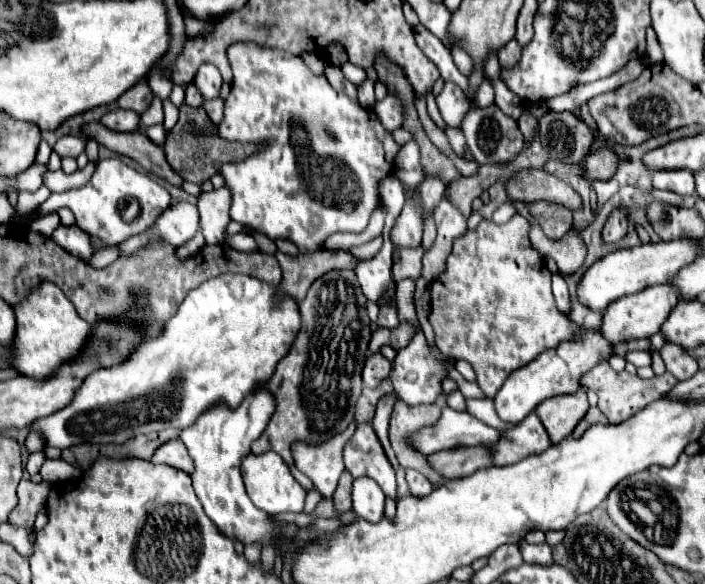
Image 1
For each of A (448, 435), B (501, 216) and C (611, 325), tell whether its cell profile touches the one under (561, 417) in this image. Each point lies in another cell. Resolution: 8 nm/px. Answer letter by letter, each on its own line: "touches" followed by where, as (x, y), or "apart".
A: apart
B: apart
C: apart

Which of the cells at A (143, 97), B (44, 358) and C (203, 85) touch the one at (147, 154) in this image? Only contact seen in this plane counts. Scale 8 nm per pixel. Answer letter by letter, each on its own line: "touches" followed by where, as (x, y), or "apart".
A: apart
B: apart
C: apart

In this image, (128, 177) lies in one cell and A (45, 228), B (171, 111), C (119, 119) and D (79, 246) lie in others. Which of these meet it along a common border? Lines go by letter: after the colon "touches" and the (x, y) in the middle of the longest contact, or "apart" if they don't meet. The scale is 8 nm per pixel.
A: touches (42, 215)
B: apart
C: apart
D: touches (82, 229)

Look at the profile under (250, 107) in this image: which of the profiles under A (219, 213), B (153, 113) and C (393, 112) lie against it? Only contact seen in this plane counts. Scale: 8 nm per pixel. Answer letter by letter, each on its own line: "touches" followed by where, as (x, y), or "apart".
A: touches (230, 203)
B: apart
C: touches (380, 121)

